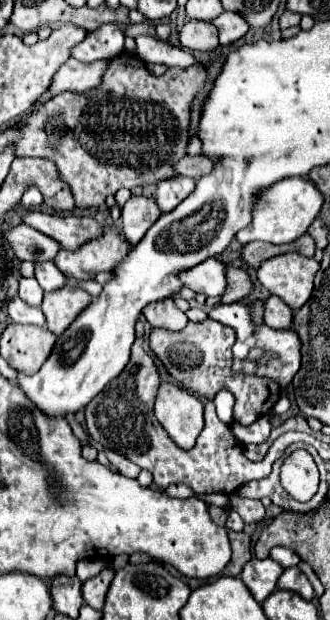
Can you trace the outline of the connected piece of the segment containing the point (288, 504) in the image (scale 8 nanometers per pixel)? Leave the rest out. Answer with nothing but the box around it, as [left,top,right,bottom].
[237,444,307,513]

